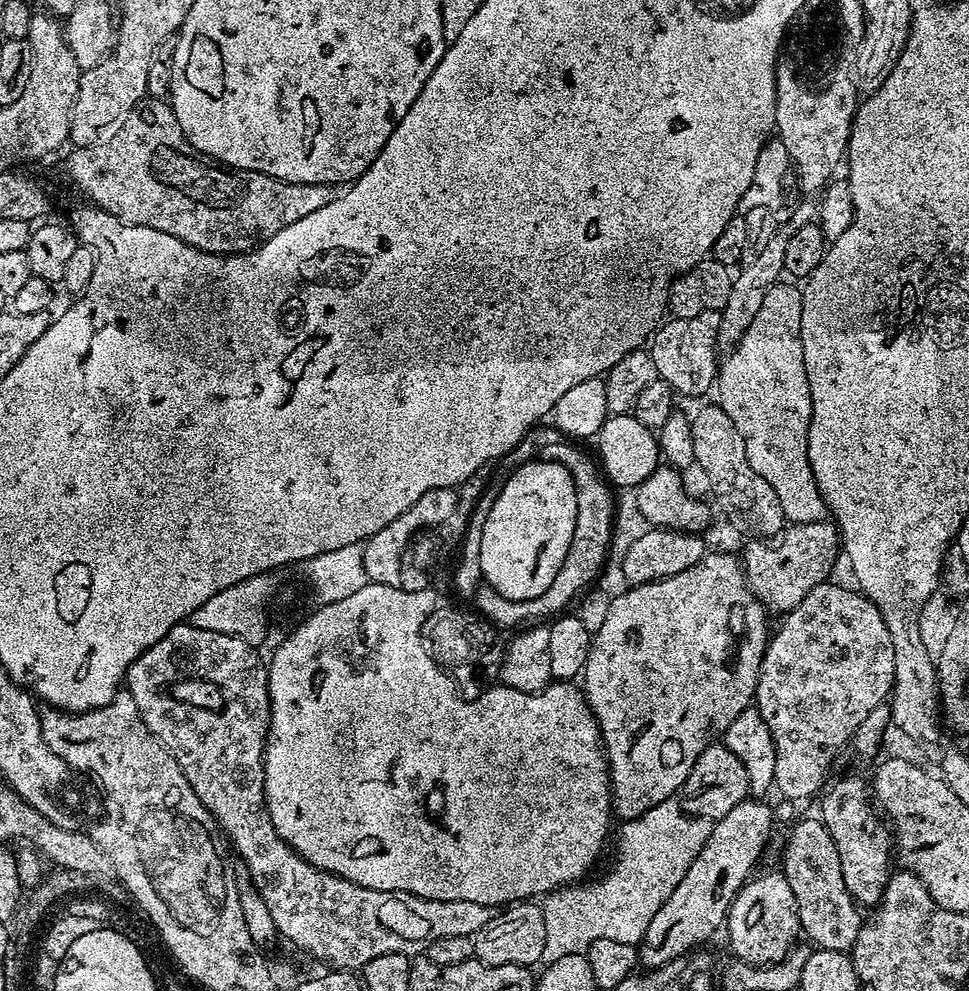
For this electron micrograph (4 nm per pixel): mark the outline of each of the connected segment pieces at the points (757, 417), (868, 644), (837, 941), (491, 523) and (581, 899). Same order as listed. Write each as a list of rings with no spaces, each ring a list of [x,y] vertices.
[[[773,290],[766,294],[758,314],[754,314],[754,322],[742,334],[735,348],[719,363],[718,375],[714,385],[720,391],[718,403],[726,414],[730,414],[730,422],[738,426],[738,434],[742,434],[746,446],[746,458],[754,470],[754,474],[762,474],[764,483],[778,494],[778,502],[782,502],[785,521],[794,524],[818,522],[825,519],[824,499],[818,490],[818,482],[814,482],[814,470],[810,470],[808,461],[808,431],[810,430],[810,382],[806,382],[804,369],[804,351],[800,337],[802,322],[802,295],[796,292],[779,292]]]
[[[832,583],[814,586],[814,590],[794,606],[794,610],[786,613],[781,619],[784,621],[780,629],[771,633],[760,663],[754,707],[762,714],[766,726],[770,726],[776,751],[774,788],[786,800],[803,802],[812,795],[815,797],[825,787],[829,779],[828,767],[835,762],[840,747],[851,741],[852,733],[866,722],[866,714],[870,714],[870,710],[889,699],[896,683],[894,642],[878,606],[871,604],[859,591],[851,592],[840,584]]]
[[[819,818],[797,819],[790,831],[788,845],[784,848],[782,871],[786,882],[790,882],[790,890],[794,890],[803,935],[808,935],[816,948],[851,953],[862,925],[862,908],[846,888],[838,846],[834,846],[834,838],[830,838]]]
[[[543,458],[535,459],[525,459],[516,465],[513,472],[507,473],[505,480],[508,481],[502,486],[499,485],[494,498],[494,506],[490,506],[490,510],[484,515],[484,525],[480,528],[480,574],[483,583],[492,587],[506,599],[530,601],[546,594],[546,590],[550,590],[550,582],[554,582],[554,574],[558,574],[558,570],[562,570],[562,562],[566,562],[566,554],[570,550],[574,538],[574,522],[578,518],[578,494],[574,486],[574,478],[570,478],[570,470],[566,470],[564,464],[550,462]]]
[[[673,798],[658,802],[658,806],[646,810],[637,820],[619,826],[613,872],[606,873],[601,880],[577,882],[543,897],[546,946],[542,950],[542,961],[545,965],[566,958],[566,954],[587,953],[598,938],[639,945],[646,926],[650,926],[650,918],[654,918],[662,902],[674,894],[674,886],[682,882],[686,870],[690,870],[690,862],[694,862],[702,846],[706,846],[713,821],[688,815],[679,799]]]

